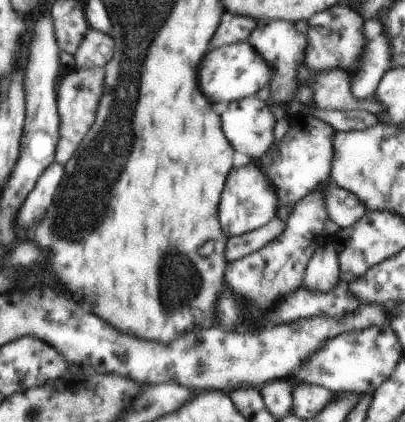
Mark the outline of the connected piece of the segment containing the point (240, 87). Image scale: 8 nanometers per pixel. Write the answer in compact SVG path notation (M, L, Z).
M235 43L233 46L223 46L211 50L203 56L199 64L199 86L205 98L213 104L229 104L245 97L256 95L263 86L269 84L272 77L272 68L265 59L248 43Z

